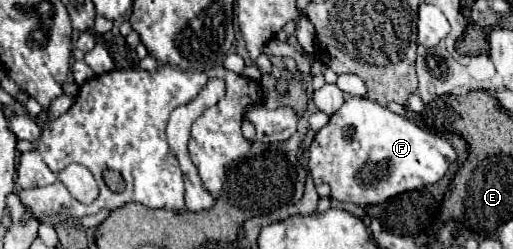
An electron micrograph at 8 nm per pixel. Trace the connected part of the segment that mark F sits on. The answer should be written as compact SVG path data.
M351 97L331 115L309 149L309 173L315 185L327 183L331 197L357 205L377 205L399 193L437 183L457 159L445 139L363 97Z

